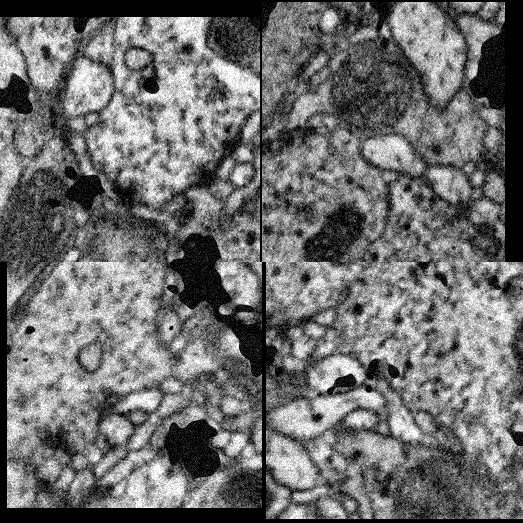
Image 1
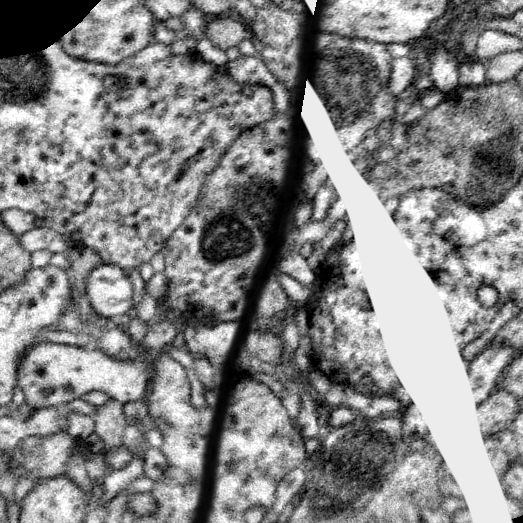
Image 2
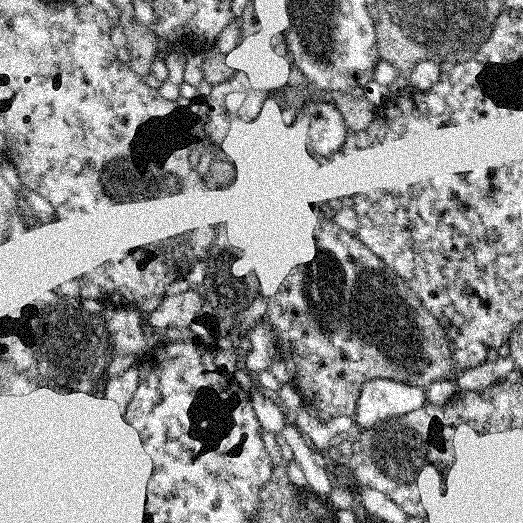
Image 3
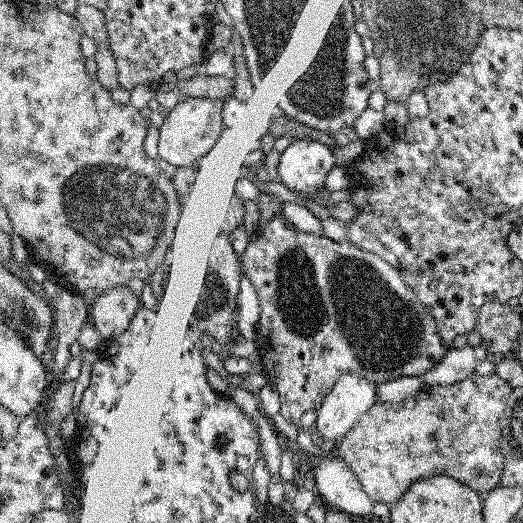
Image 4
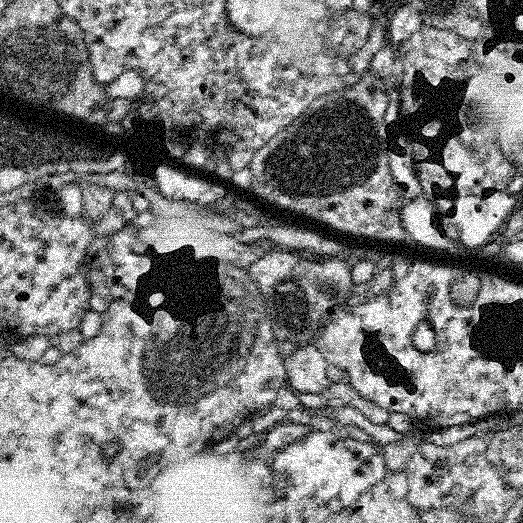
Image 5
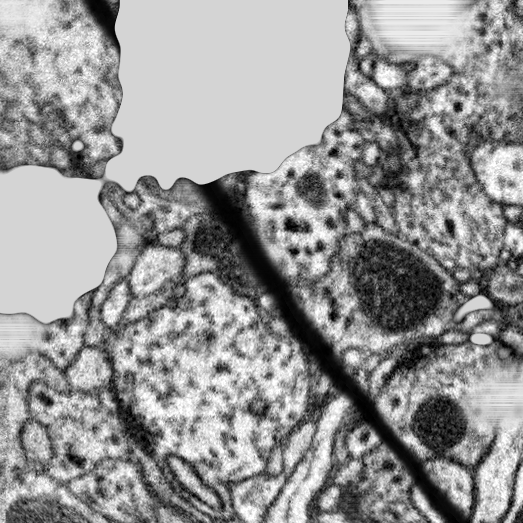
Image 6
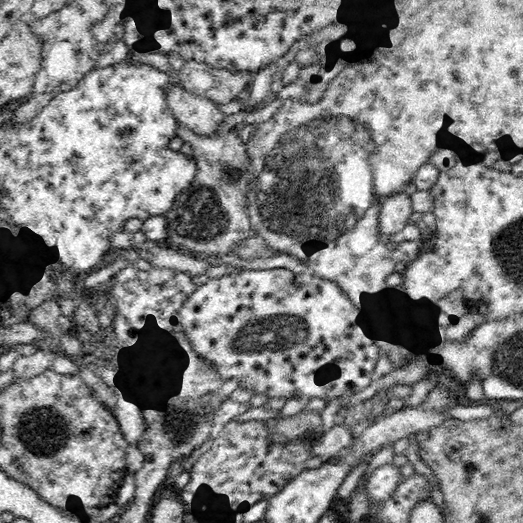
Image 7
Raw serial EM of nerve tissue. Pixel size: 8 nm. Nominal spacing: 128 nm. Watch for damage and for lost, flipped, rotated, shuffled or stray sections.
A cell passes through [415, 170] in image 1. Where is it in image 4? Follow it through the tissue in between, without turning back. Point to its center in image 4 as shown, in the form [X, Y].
[345, 405]

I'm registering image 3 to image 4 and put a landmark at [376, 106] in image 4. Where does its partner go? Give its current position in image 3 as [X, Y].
[385, 72]

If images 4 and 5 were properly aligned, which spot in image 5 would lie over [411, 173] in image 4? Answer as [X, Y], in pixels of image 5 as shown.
[181, 104]

